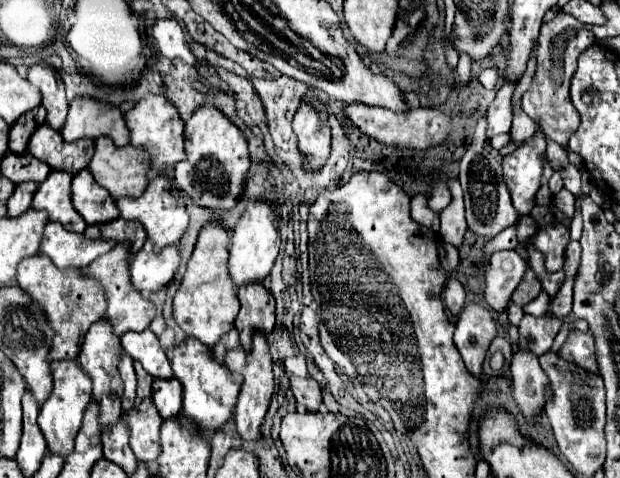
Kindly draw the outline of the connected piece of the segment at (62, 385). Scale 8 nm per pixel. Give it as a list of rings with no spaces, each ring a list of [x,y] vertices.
[[[56,360],[50,364],[50,368],[52,368],[52,378],[54,378],[54,390],[40,408],[38,424],[48,442],[48,452],[54,456],[66,458],[74,450],[76,430],[80,430],[82,414],[92,400],[92,380],[86,378],[80,366],[76,366],[76,360]]]

